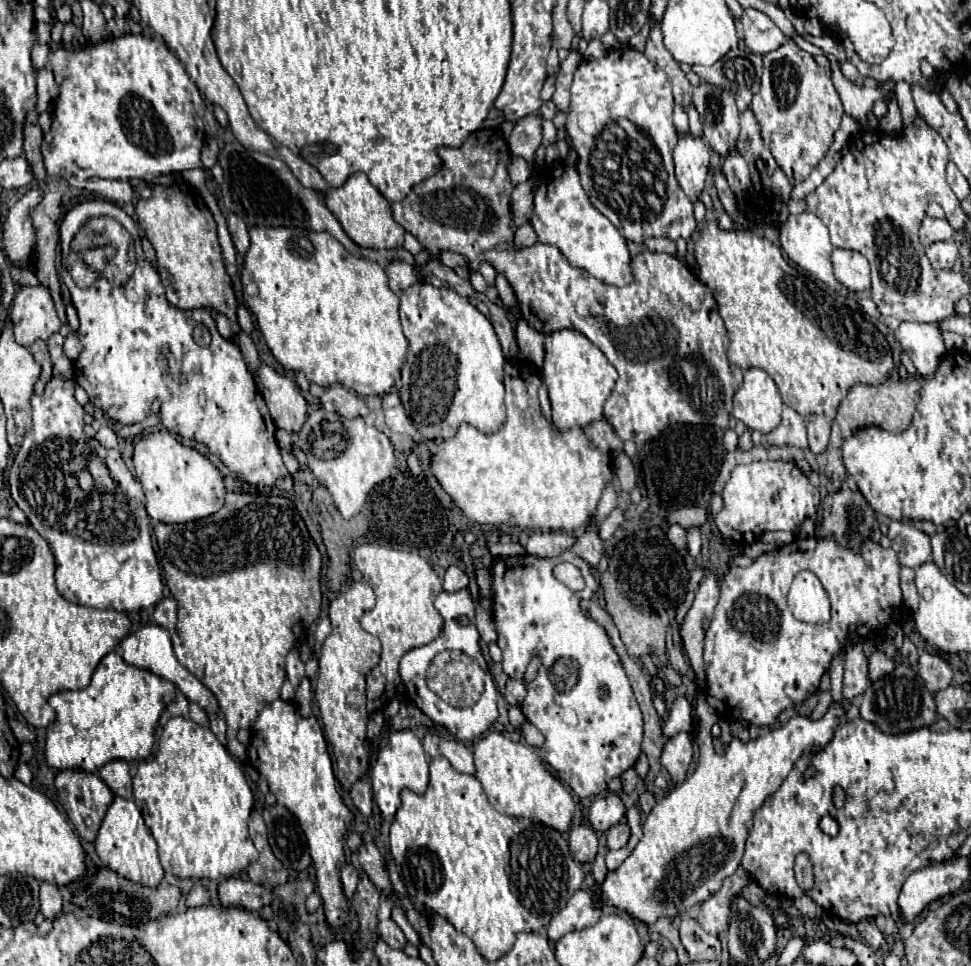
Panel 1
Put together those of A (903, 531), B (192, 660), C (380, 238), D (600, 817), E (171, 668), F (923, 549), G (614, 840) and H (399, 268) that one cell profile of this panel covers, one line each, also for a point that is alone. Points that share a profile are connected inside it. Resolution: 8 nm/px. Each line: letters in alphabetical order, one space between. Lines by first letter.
A F
B
C
D
E
G
H

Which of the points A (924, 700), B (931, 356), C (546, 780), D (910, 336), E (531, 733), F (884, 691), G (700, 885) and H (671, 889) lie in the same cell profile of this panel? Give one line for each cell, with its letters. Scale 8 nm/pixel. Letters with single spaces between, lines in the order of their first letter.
A F
B D
C
E
G H

